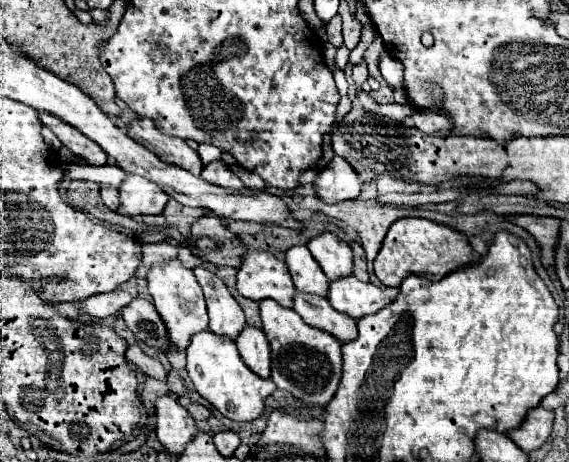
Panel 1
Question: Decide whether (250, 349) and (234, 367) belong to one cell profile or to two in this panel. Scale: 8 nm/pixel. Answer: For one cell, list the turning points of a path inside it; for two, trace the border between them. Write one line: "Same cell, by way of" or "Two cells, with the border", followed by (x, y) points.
Two cells, with the border (236, 340), (241, 359), (247, 364), (247, 367), (257, 373), (259, 377), (271, 378)

